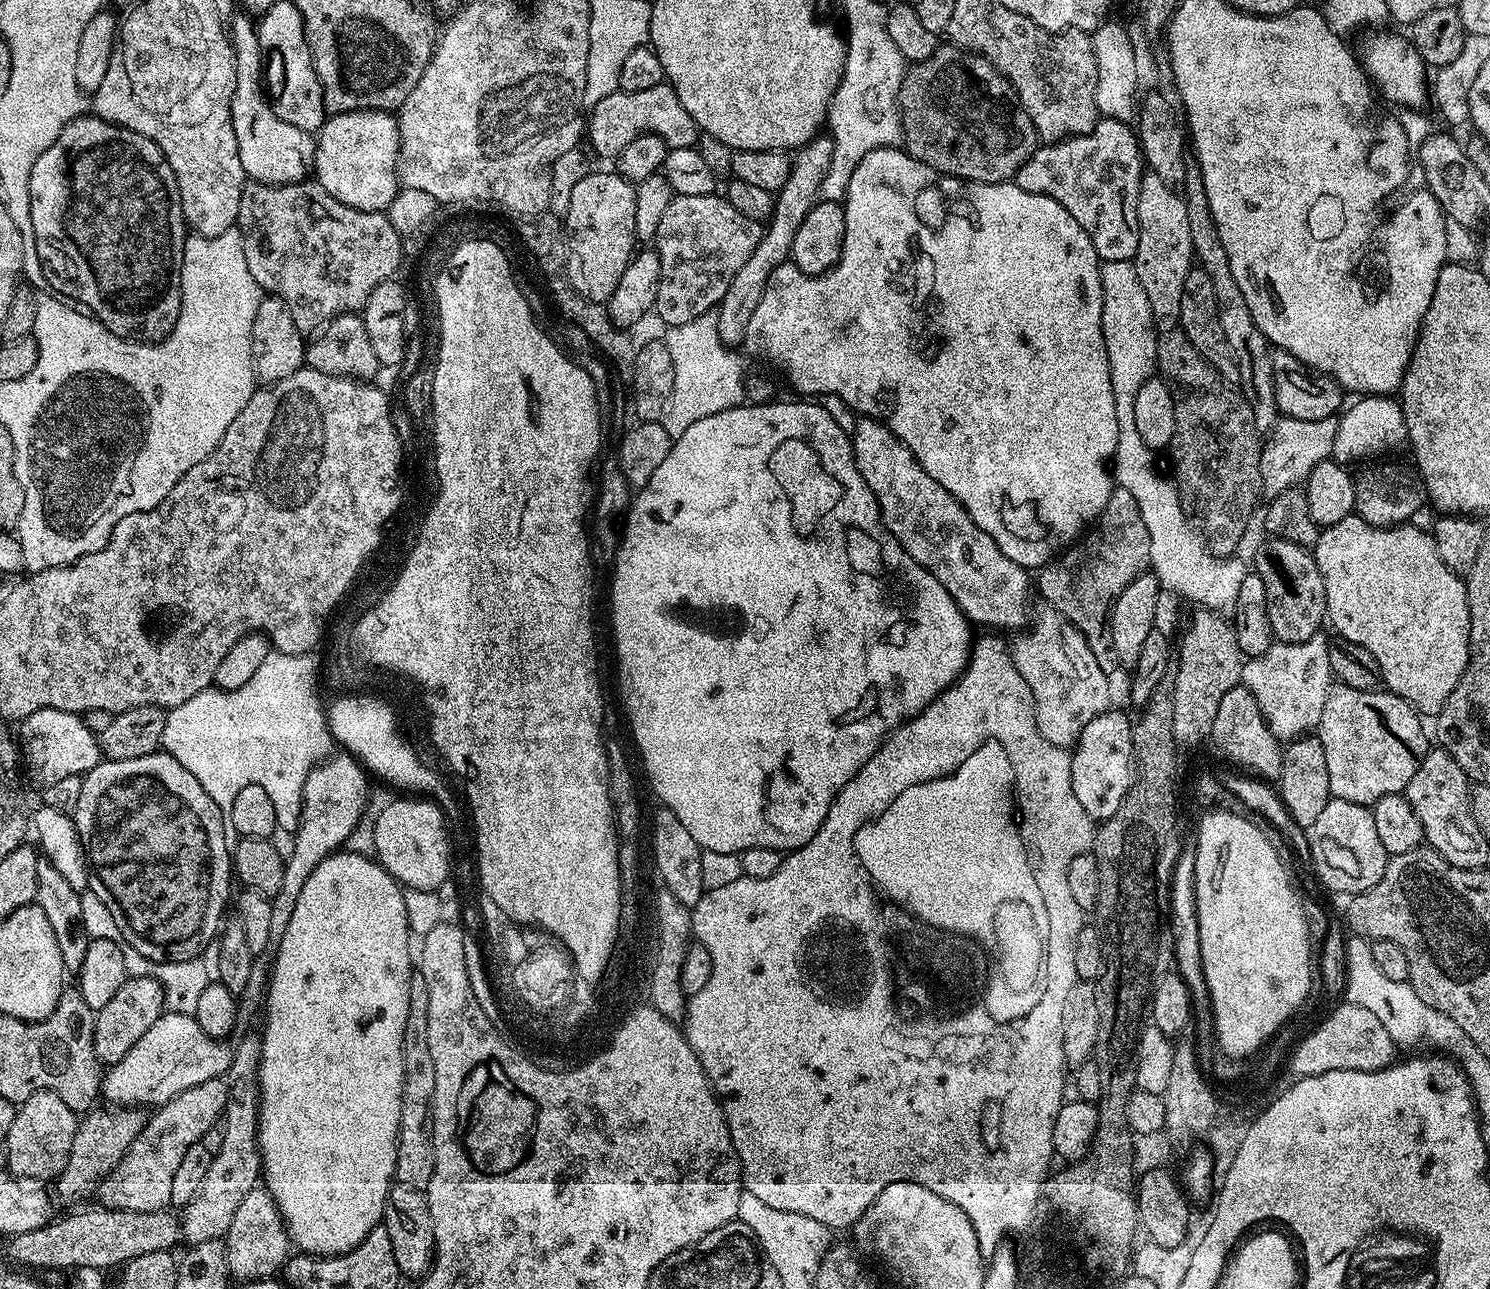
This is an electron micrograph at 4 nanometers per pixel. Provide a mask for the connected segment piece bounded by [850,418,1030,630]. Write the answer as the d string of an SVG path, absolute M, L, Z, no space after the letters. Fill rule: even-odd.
M860 418L856 421L856 429L850 433L852 437L852 453L856 455L856 465L874 498L880 507L880 518L883 520L886 530L896 539L927 572L934 574L942 586L954 598L954 602L962 610L962 614L973 625L985 624L988 630L1004 630L1000 628L1016 628L1020 630L1029 623L1030 611L1028 612L1028 576L1029 569L1018 566L1018 562L1010 562L1006 554L966 514L966 510L946 490L946 486L938 486L926 470L914 458L914 454L905 444L900 441L889 428L881 424L879 420Z

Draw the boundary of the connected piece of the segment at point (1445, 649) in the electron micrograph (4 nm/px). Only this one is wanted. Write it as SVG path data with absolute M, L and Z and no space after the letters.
M1353 514L1342 518L1342 522L1321 531L1314 555L1326 590L1326 606L1328 607L1326 620L1329 625L1333 624L1336 627L1335 635L1341 640L1349 640L1358 646L1366 646L1366 650L1370 650L1370 654L1374 654L1374 662L1378 662L1380 678L1387 691L1392 692L1395 696L1401 696L1407 704L1411 704L1420 713L1421 717L1435 718L1439 716L1442 706L1446 706L1450 694L1454 694L1454 686L1458 686L1458 682L1468 665L1470 606L1468 605L1467 583L1457 573L1451 572L1446 566L1446 562L1442 562L1442 558L1438 558L1438 550L1431 535L1418 530L1411 522L1405 522L1391 528L1375 528L1374 525L1368 524L1360 516Z

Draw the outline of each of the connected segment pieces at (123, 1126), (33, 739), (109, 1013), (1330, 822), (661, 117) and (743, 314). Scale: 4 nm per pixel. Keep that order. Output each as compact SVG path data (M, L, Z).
M96 1106L87 1113L88 1116L76 1125L74 1142L66 1158L66 1166L55 1177L56 1192L64 1200L72 1200L83 1192L91 1193L104 1177L116 1168L118 1162L127 1154L132 1139L144 1128L146 1112L140 1106Z
M53 708L34 710L34 714L30 714L26 719L19 721L18 728L20 728L20 736L18 732L18 748L22 753L22 764L28 767L28 776L37 786L58 782L67 776L80 776L89 772L102 759L97 733L89 730L85 726L83 719L75 712L54 710Z
M150 975L133 976L125 980L122 986L118 986L118 994L114 994L114 998L110 998L110 1002L106 1002L106 1006L102 1006L96 1012L94 1042L96 1056L101 1063L111 1066L120 1061L126 1051L138 1042L138 1038L165 1013L165 989L160 988L156 979L155 975Z
M1329 798L1322 815L1316 819L1314 826L1306 830L1308 838L1308 856L1316 867L1316 876L1332 892L1348 892L1355 894L1370 890L1382 878L1382 874L1388 865L1389 854L1382 850L1382 841L1378 839L1378 830L1374 826L1374 814L1367 804L1358 802L1346 802Z
M665 82L650 90L615 92L610 98L602 98L598 106L590 109L586 120L586 140L600 156L615 158L639 136L657 136L668 143L669 149L691 148L697 143L698 129L686 106L674 94L671 84Z
M828 134L813 136L795 153L790 178L786 178L786 186L782 186L782 190L775 193L776 206L764 228L764 236L758 242L754 254L750 254L748 261L739 268L738 274L734 274L726 294L722 294L720 303L715 309L714 319L724 344L743 345L746 325L750 323L750 318L758 307L758 301L766 291L766 282L770 274L791 257L794 234L798 234L798 226L802 226L802 218L806 218L806 214L815 206L816 201L821 199L820 187L822 178L826 178L826 170L830 170L830 158L834 158L834 142Z

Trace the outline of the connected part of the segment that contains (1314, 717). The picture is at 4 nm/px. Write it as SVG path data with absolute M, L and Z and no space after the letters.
M1317 634L1297 644L1272 643L1266 654L1245 659L1240 684L1254 694L1258 710L1266 718L1270 730L1281 742L1299 740L1319 729L1322 706L1326 706L1328 689L1334 683L1330 666L1329 637Z

